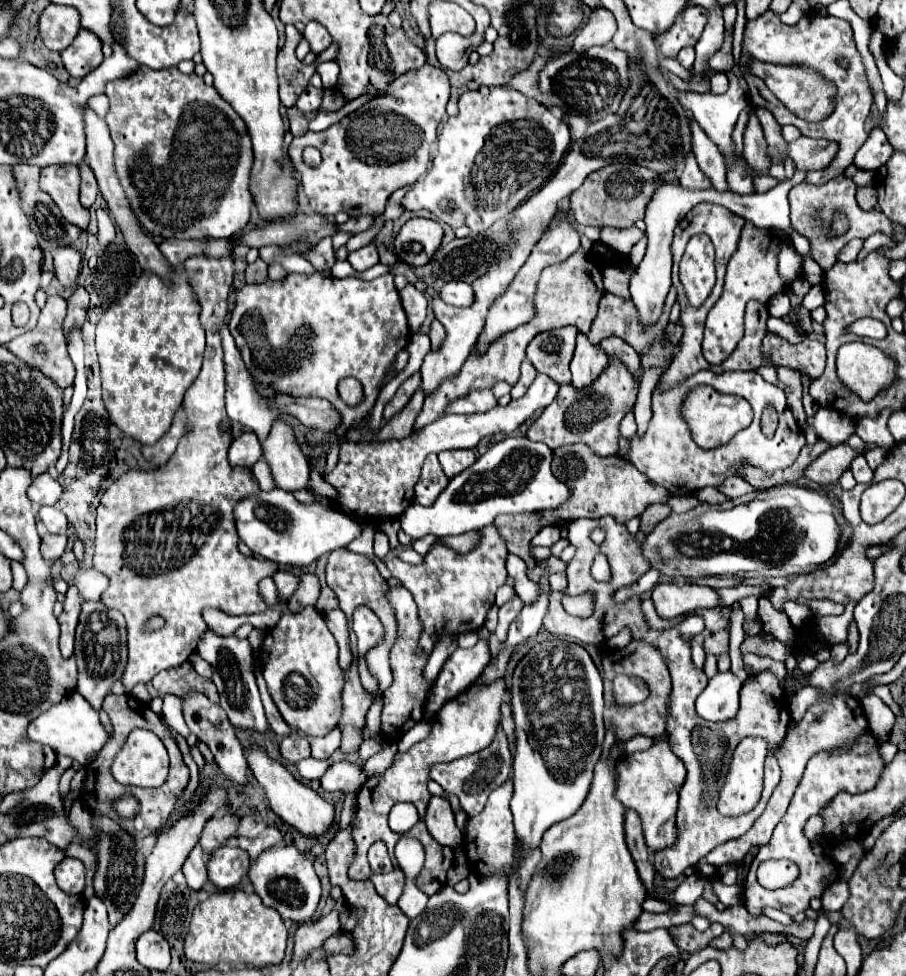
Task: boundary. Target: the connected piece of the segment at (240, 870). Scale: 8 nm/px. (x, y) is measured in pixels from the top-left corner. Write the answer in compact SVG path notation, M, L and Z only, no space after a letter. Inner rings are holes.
M225 845L225 847L217 849L207 863L209 881L217 889L223 889L223 891L233 889L247 875L249 865L251 865L251 859L245 853L245 849Z

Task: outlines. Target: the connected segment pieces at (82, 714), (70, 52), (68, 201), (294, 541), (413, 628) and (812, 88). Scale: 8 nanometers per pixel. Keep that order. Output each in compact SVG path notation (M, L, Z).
M77 691L69 693L69 697L63 697L61 703L53 705L49 711L41 713L35 721L31 721L27 727L27 737L35 743L51 747L59 755L73 757L81 765L93 761L93 757L101 751L101 747L109 739L103 725L99 723L97 711Z
M81 29L73 45L61 51L61 57L71 77L85 77L93 69L97 69L97 65L101 65L103 61L101 39L95 33Z
M53 165L45 167L41 171L39 185L45 193L51 195L51 199L61 209L63 217L81 227L87 229L89 225L89 211L79 203L79 167L77 165Z
M283 489L257 491L237 501L233 513L237 533L251 551L289 567L307 567L321 555L349 545L363 533L361 521L339 511L329 511L317 503L303 505L293 497L293 493Z
M389 587L387 589L387 601L391 603L397 619L397 641L389 653L391 661L391 671L393 671L393 683L389 689L383 691L383 733L407 733L415 723L423 719L423 707L425 707L425 697L431 689L431 683L423 679L423 667L425 659L415 655L417 649L417 639L421 635L421 623L417 617L417 605L411 597L411 593L405 587Z
M753 61L751 65L751 73L765 79L767 87L779 97L779 101L783 101L795 115L799 115L801 119L807 121L821 121L825 119L831 111L833 111L833 95L835 95L835 87L829 85L819 73L809 69L809 75L803 67L797 65L789 65L789 67L781 67L781 65L771 65L771 63L761 63L761 61Z

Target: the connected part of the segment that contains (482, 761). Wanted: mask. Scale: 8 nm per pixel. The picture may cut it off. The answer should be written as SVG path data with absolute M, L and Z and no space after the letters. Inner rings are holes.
M497 731L497 737L493 739L493 743L487 749L473 753L469 757L461 757L461 759L451 761L451 763L435 763L429 769L429 777L435 779L443 787L445 793L457 795L465 813L469 817L473 817L473 815L483 811L489 793L493 789L497 789L509 777L511 763L513 763L513 757L511 757L509 747L507 747L507 737L505 737L505 733Z

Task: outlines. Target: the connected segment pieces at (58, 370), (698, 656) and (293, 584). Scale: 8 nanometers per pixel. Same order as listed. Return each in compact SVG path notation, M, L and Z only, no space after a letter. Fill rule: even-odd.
M59 295L47 297L47 303L41 309L41 317L39 317L37 327L27 331L27 333L23 333L23 335L19 335L19 337L15 337L13 341L9 341L5 345L23 363L33 365L33 369L45 373L47 377L53 377L53 383L61 391L71 387L73 379L75 379L75 365L73 365L73 361L71 361L69 353L67 353L67 339L65 339L65 333L63 333L65 313L67 313L67 301L63 297L59 297Z
M705 629L701 635L697 635L697 637L693 639L693 645L691 645L691 649L693 649L693 663L695 663L695 667L697 667L699 671L703 671L703 665L705 665L705 651L703 651L701 643L703 643L703 639L710 634L711 632Z
M277 571L277 575L273 575L273 581L277 587L281 587L281 595L283 599L289 599L293 595L293 591L297 589L297 583L299 583L299 577L289 573L289 571Z

